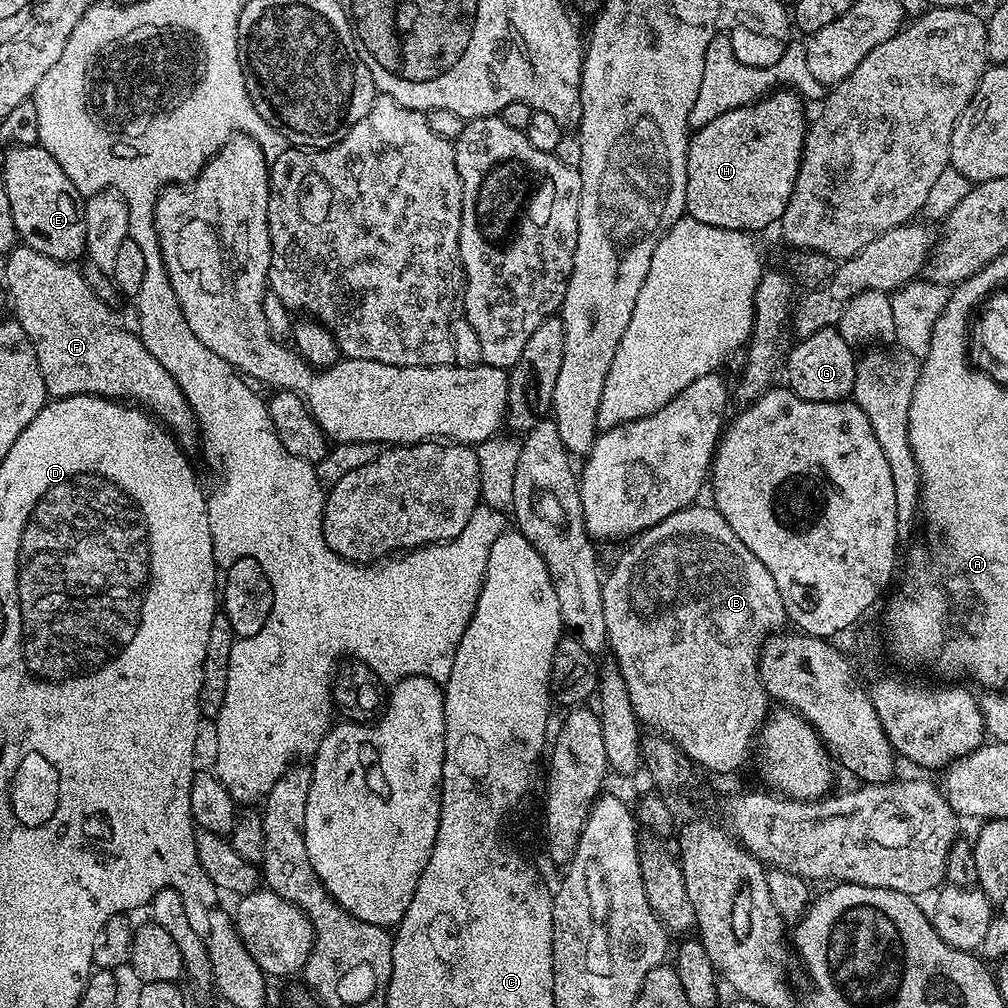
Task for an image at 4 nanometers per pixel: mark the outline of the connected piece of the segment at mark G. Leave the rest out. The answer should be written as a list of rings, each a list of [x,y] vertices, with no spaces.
[[[835,327],[823,328],[814,334],[797,339],[786,353],[787,387],[798,398],[810,402],[834,402],[851,397],[857,353]]]

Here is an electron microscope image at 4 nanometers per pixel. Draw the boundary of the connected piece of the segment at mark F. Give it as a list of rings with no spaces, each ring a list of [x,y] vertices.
[[[17,246],[3,257],[4,284],[8,287],[8,296],[12,299],[11,315],[26,330],[26,338],[34,346],[34,354],[38,358],[38,366],[42,370],[42,382],[46,386],[49,397],[61,396],[106,396],[123,398],[135,402],[139,407],[155,416],[159,423],[169,429],[181,445],[197,443],[198,425],[196,415],[188,404],[178,382],[170,376],[170,370],[146,350],[139,335],[135,331],[127,332],[116,325],[107,303],[100,300],[94,290],[86,284],[81,269],[71,263],[54,258],[46,258],[46,254],[38,254],[38,250]]]

